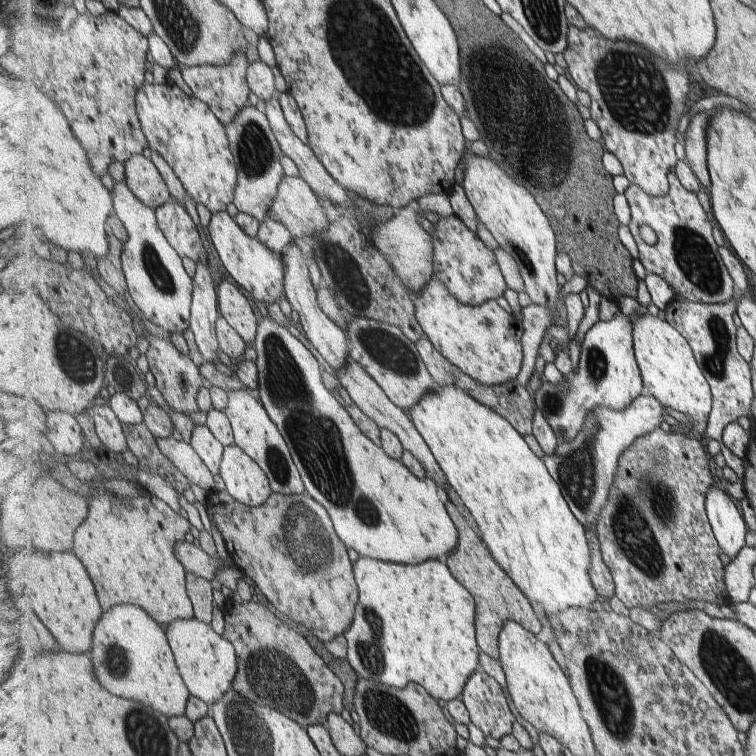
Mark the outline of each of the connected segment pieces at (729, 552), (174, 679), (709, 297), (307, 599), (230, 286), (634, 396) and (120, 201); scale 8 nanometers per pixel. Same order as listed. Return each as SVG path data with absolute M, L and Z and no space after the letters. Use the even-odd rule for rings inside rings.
M722 482L713 485L706 498L706 507L722 552L733 560L747 544L749 528L735 499L725 492Z
M137 605L114 606L104 611L94 634L95 672L109 692L143 702L168 718L186 714L190 688L176 663L168 634L150 613Z
M675 170L670 172L670 189L666 196L652 197L640 186L631 184L624 192L631 207L630 229L640 250L640 262L647 274L662 276L676 292L677 297L683 297L696 303L728 303L736 296L736 284L720 253L720 247L713 238L713 224L699 202L696 192L691 192L683 186ZM641 226L649 226L656 234L656 243L647 244L641 236Z
M225 490L208 493L205 508L210 523L222 537L228 557L253 580L275 608L279 608L287 618L293 618L297 624L305 624L323 642L332 641L349 630L360 599L358 580L354 562L347 554L348 546L339 540L335 522L322 504L307 492L302 495L273 493L265 504L252 507L239 502Z
M223 280L217 289L221 314L248 344L253 342L258 335L257 316L247 296L229 280Z
M617 312L610 321L598 321L585 334L581 355L576 369L564 375L564 383L552 385L545 381L533 392L538 410L549 421L560 444L574 441L586 426L591 411L607 407L614 411L626 411L646 393L634 351L634 332L631 318Z
M126 182L114 185L112 199L114 211L129 233L129 240L124 243L122 263L127 275L128 290L131 291L136 306L145 318L165 331L171 334L185 332L190 328L192 319L194 278L187 274L183 257L167 240L158 223L156 210L139 200Z

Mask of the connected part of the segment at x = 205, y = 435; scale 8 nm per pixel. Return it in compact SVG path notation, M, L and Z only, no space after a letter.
M207 424L195 427L191 444L211 469L211 472L220 474L226 447Z

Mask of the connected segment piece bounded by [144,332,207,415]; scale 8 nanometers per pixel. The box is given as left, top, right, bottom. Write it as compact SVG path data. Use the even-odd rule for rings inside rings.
M146 332L144 333L150 345L149 351L146 354L149 360L149 370L154 375L156 387L164 400L172 409L186 415L201 411L198 396L200 395L200 390L207 383L203 376L201 376L201 372L199 372L199 366L188 355L183 354L173 342L167 342L167 340L161 340Z

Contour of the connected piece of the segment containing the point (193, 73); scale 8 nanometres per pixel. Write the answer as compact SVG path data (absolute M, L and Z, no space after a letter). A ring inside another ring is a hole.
M243 53L236 55L228 65L202 64L199 66L180 67L182 80L195 98L205 102L221 124L231 124L237 115L249 105L251 87L248 81L247 58Z

